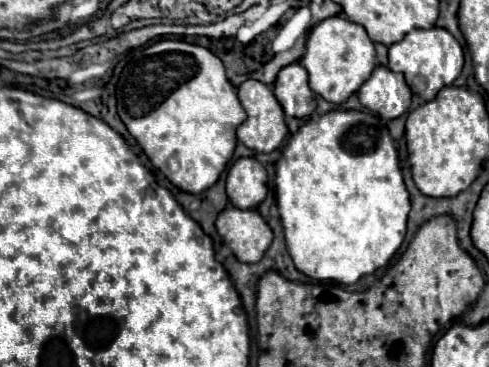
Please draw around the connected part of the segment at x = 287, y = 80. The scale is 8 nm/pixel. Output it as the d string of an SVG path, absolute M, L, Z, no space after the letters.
M299 62L289 64L279 72L273 92L287 116L307 118L315 112L315 96L309 88L307 70Z

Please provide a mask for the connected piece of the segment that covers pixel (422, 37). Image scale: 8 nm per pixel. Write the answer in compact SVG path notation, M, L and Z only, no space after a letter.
M435 26L429 30L413 30L401 42L389 46L389 68L401 72L417 96L433 100L443 86L449 86L459 76L463 68L463 48L445 28Z

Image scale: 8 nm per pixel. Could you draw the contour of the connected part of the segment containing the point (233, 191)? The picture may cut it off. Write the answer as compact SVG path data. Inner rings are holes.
M239 158L227 172L227 196L237 208L257 208L267 194L267 172L255 158Z

